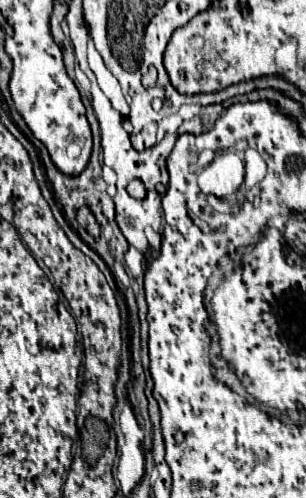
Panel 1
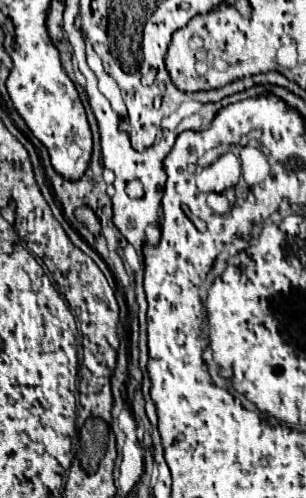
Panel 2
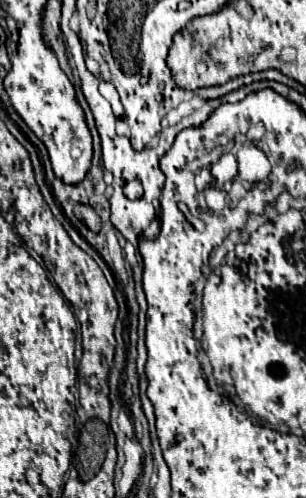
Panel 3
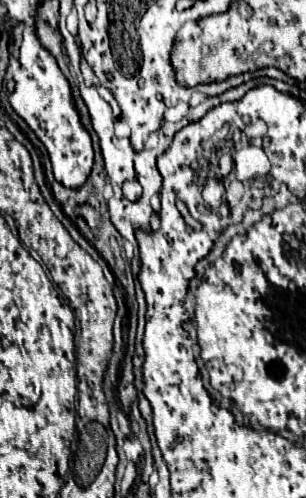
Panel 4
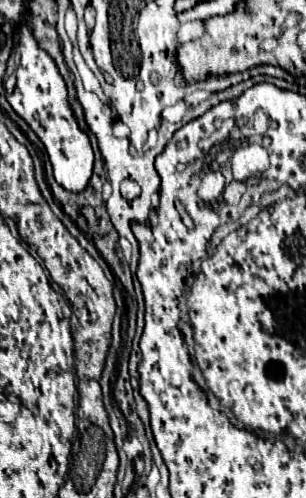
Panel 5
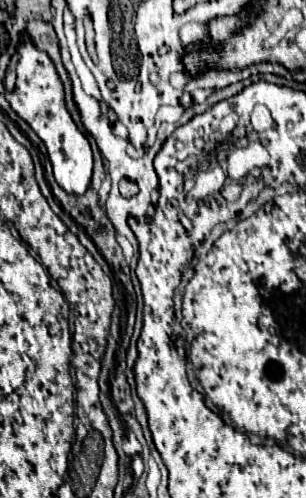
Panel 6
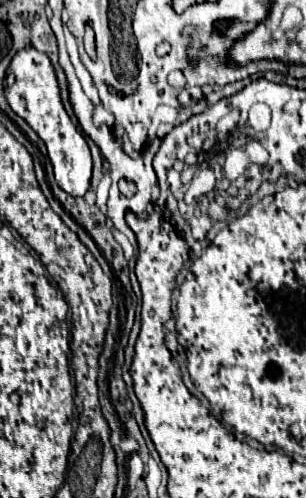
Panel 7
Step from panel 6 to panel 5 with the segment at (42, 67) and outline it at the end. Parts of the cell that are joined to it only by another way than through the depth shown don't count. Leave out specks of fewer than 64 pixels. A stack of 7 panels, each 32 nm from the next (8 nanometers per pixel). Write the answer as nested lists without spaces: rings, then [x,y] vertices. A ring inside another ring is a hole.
[[[26,26],[18,32],[18,40],[8,62],[8,74],[16,74],[16,88],[6,98],[14,112],[24,118],[28,126],[36,132],[36,136],[44,142],[54,168],[56,182],[66,190],[82,192],[90,182],[94,162],[88,134],[82,132],[74,120],[74,114],[68,106],[66,84],[54,60],[48,56],[48,52],[38,48],[34,36]]]

